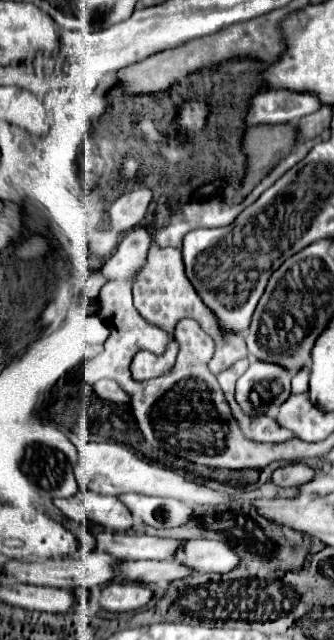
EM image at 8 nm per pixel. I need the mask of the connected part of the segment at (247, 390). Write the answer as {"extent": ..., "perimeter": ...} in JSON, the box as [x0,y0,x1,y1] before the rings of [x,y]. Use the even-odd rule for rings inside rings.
{"extent":[237,360,293,414],"perimeter":[[[253,360],[237,380],[237,402],[247,414],[265,414],[279,408],[291,394],[293,372],[265,360]]]}

